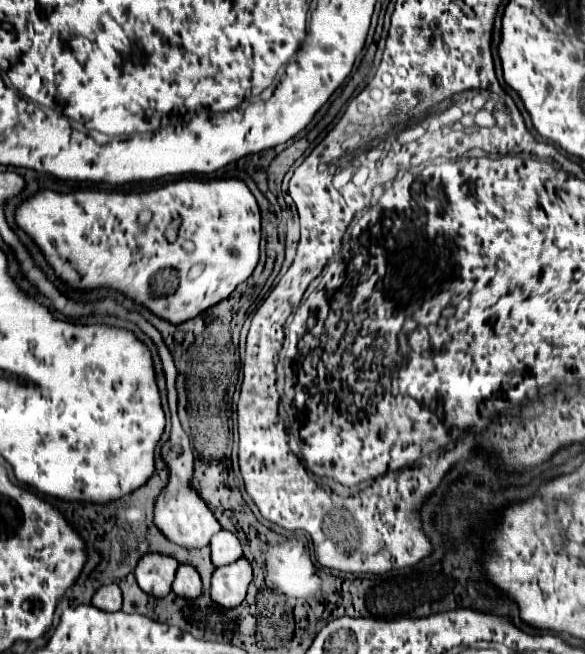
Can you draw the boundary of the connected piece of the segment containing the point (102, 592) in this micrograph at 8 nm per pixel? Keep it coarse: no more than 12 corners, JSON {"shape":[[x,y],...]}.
{"shape":[[104,585],[92,597],[96,609],[120,611],[122,593]]}

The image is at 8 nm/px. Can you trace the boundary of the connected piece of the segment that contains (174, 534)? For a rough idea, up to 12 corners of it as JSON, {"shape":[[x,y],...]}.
{"shape":[[176,409],[160,447],[168,483],[154,525],[184,549],[200,549],[222,527],[190,489],[194,449]]}

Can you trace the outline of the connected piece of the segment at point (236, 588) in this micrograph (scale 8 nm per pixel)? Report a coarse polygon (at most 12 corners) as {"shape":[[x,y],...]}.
{"shape":[[242,557],[214,569],[210,597],[220,609],[244,601],[252,567]]}

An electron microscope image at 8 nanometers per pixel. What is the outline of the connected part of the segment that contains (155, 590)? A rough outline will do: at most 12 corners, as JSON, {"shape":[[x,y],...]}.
{"shape":[[148,553],[136,565],[140,589],[166,597],[178,561]]}

